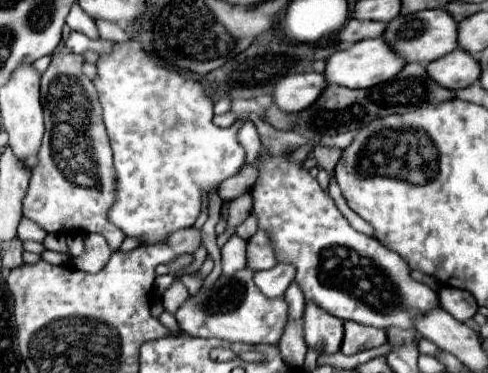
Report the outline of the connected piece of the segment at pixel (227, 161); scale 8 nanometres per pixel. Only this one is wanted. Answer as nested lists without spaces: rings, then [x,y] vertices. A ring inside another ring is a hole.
[[[130,39],[126,43],[114,43],[108,53],[100,55],[100,59],[96,61],[96,69],[98,69],[98,75],[96,75],[96,79],[92,83],[94,83],[96,91],[98,91],[98,99],[100,99],[100,105],[102,105],[102,119],[104,119],[108,137],[110,137],[110,147],[112,147],[112,153],[114,153],[114,175],[116,175],[116,183],[114,183],[116,185],[116,199],[114,199],[112,209],[108,211],[108,221],[114,223],[124,233],[124,237],[136,237],[136,239],[140,239],[142,245],[164,243],[174,231],[192,227],[196,223],[196,219],[200,215],[200,209],[202,209],[202,193],[208,193],[210,189],[218,187],[224,179],[236,175],[240,171],[240,167],[244,165],[244,147],[236,139],[236,133],[238,133],[242,123],[236,123],[230,129],[216,127],[212,123],[214,101],[210,99],[210,95],[206,91],[206,85],[202,81],[196,81],[196,79],[184,75],[178,69],[166,67],[166,65],[154,61],[154,55],[148,53],[140,41]]]

